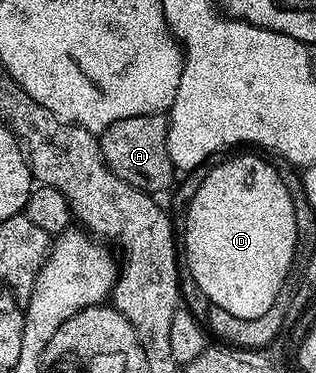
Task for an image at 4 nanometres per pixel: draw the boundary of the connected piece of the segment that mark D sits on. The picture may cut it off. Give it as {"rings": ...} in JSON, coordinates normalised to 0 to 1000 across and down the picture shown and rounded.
{"rings":[[[750,416],[741,426],[712,426],[680,440],[639,475],[585,566],[579,705],[592,727],[636,756],[636,791],[652,804],[699,812],[725,834],[772,845],[839,834],[848,812],[870,818],[864,788],[905,767],[905,721],[924,713],[940,670],[946,654],[934,614],[934,550],[908,496],[896,496],[861,434],[848,437],[813,416]]]}

